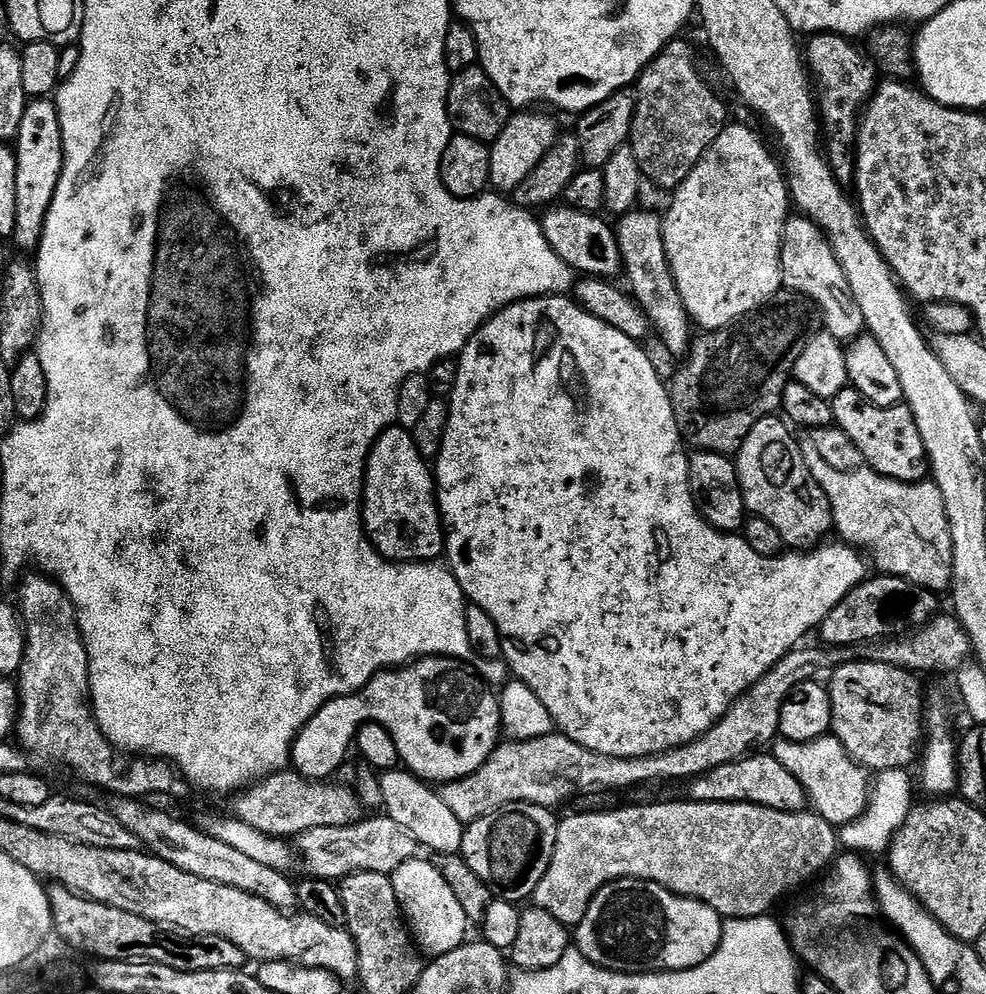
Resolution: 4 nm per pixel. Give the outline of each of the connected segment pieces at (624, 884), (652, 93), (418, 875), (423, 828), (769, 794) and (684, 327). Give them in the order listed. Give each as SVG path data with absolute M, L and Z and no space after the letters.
M615 880L590 902L586 918L575 925L574 944L583 956L612 972L681 972L697 968L718 950L724 933L724 920L710 906L688 896L675 896L649 880Z
M677 38L666 45L640 74L634 85L636 93L636 117L632 123L630 145L634 157L638 160L643 179L650 185L657 184L660 188L675 190L686 182L686 178L694 170L696 163L703 158L709 146L716 141L718 134L730 123L728 108L724 100L716 92L708 89L700 68L696 65L696 56L684 38Z
M417 858L398 866L390 879L408 931L412 933L417 949L425 957L435 958L450 954L450 950L465 943L464 931L470 927L467 907L464 901L454 894L451 884L439 867L435 868L430 861Z
M407 770L385 771L379 778L380 796L384 799L383 811L398 826L406 826L421 849L429 848L432 852L441 852L444 858L451 858L460 851L466 825L454 818L450 806L442 802L439 791L429 786L419 776L413 776Z
M753 754L726 766L718 766L705 776L696 777L687 788L687 799L697 804L757 804L788 812L803 812L809 807L802 782L798 782L798 778L794 778L794 774L790 774L790 770L771 754Z
M642 208L635 209L617 221L616 233L622 272L625 277L628 275L627 287L632 299L646 314L661 346L672 356L687 357L694 339L694 325L682 302L682 294L678 294L678 282L674 282L674 274L670 270L661 215L644 212Z

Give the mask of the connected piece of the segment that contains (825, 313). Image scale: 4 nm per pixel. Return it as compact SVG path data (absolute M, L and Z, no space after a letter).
M799 214L789 215L788 221L784 223L780 261L784 275L783 287L816 303L823 331L829 332L835 340L841 342L851 342L865 331L862 310L858 310L850 282L846 282L846 274L827 236L814 220Z

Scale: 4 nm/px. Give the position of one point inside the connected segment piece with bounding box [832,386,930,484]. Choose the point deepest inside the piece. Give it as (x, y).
(888, 437)

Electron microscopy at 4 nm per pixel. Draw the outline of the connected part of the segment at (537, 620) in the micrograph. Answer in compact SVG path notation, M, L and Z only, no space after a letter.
M567 295L558 296L533 296L531 300L520 300L517 304L507 304L501 312L497 312L492 319L487 320L470 338L464 351L459 353L460 369L456 372L456 385L452 388L452 405L448 408L448 425L444 428L444 441L440 444L440 457L434 460L434 483L436 485L436 502L440 505L442 523L446 529L446 560L452 569L452 573L458 578L465 597L472 600L492 619L496 632L500 635L500 648L504 651L503 663L507 664L511 675L522 681L538 698L542 698L542 706L550 710L552 723L563 735L568 736L574 742L586 746L586 750L594 750L598 754L606 754L614 758L638 758L665 752L671 748L677 748L683 744L694 742L706 730L710 730L730 710L732 703L744 693L754 682L758 682L789 652L793 651L801 643L800 640L807 632L815 633L820 624L842 602L852 590L863 583L869 575L869 565L865 557L851 544L843 542L824 542L811 551L789 551L778 557L762 557L751 549L743 535L719 532L705 522L700 511L696 509L696 503L692 497L692 491L688 485L688 458L684 438L680 434L680 427L674 414L670 388L667 383L660 381L652 360L643 352L637 341L626 338L622 330L614 330L602 318L594 318L576 303L575 299Z

